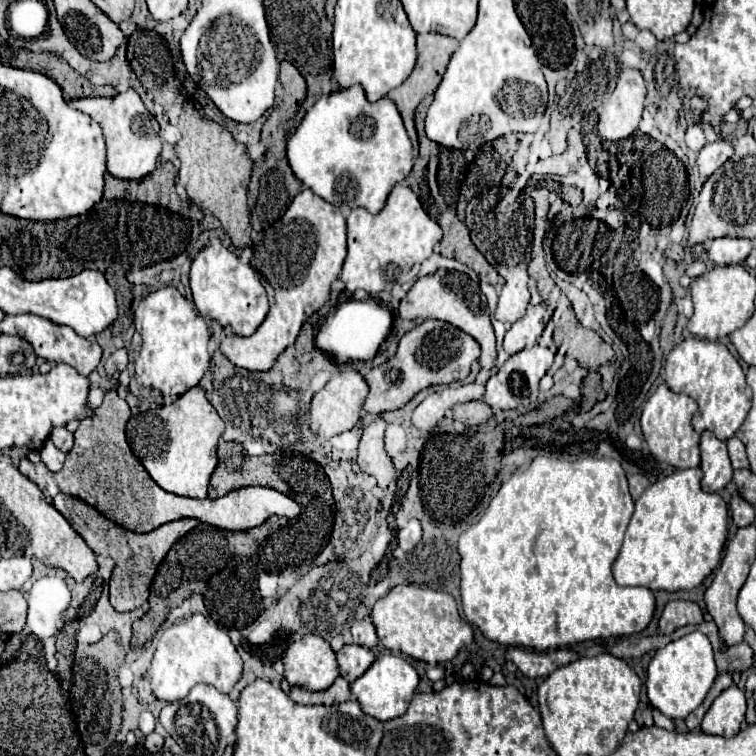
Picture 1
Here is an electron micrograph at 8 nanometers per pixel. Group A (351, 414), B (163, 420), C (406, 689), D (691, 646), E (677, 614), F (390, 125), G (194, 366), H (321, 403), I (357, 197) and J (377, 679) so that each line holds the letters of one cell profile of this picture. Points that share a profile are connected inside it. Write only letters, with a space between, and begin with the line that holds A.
A H
B
C J
D
E
F I
G

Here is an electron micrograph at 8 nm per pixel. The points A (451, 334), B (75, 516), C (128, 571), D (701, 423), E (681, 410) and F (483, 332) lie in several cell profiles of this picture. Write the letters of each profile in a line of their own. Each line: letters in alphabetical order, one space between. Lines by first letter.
A
B C
D
E
F

